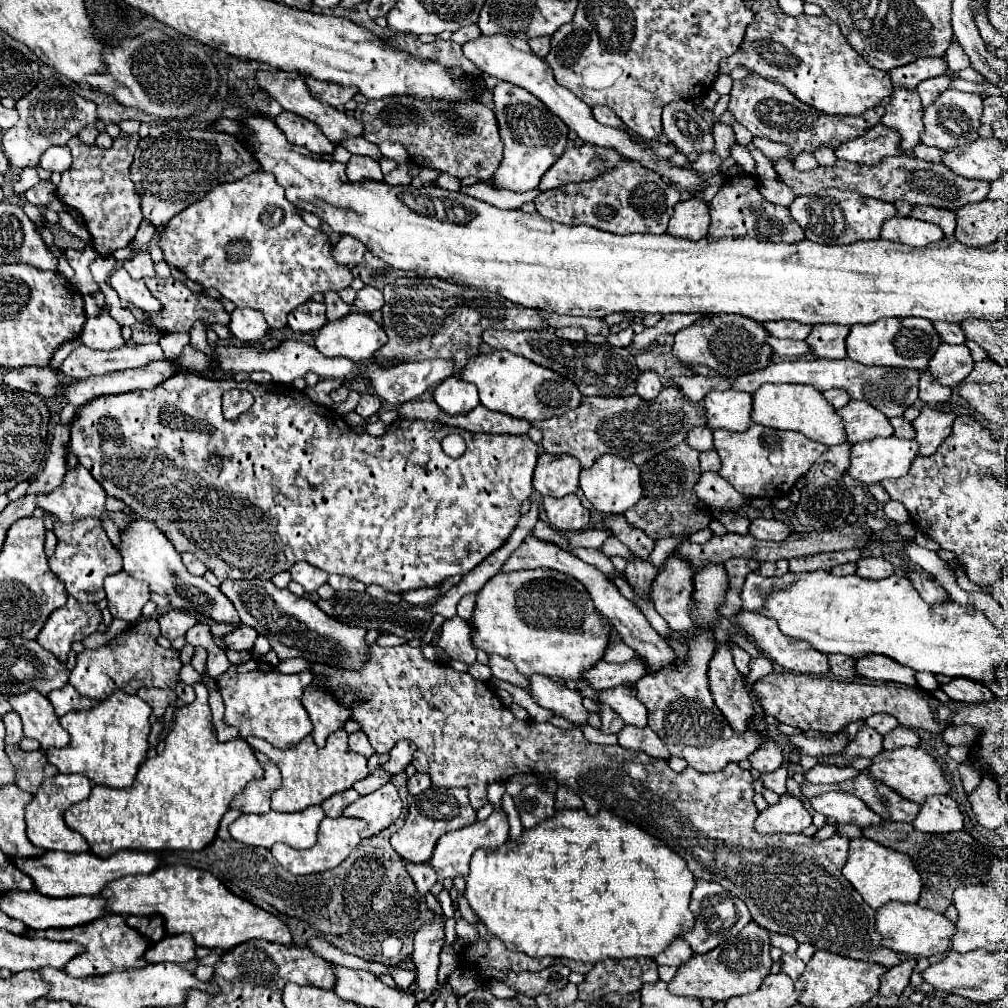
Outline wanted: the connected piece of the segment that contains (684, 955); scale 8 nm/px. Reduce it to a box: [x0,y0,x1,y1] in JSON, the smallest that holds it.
[655,939,693,967]

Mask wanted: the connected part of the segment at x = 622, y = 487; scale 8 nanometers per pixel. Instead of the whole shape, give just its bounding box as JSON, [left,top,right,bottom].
[581,455,641,513]

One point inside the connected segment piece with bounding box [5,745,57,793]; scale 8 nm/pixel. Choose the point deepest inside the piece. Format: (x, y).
(31, 769)

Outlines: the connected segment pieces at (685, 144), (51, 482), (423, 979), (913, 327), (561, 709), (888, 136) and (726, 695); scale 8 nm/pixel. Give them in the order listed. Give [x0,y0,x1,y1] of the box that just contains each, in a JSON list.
[[663,101,715,157],[27,425,69,495],[411,919,443,1003],[847,317,941,369],[529,675,589,727],[837,125,899,165],[707,643,753,733]]

